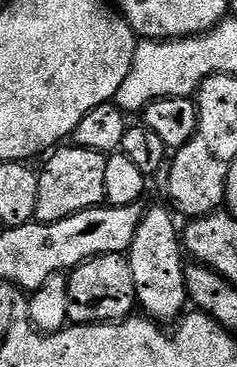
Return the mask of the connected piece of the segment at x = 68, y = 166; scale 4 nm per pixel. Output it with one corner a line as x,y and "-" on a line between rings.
63,145
51,157
52,159
44,165
43,171
38,172
39,188
35,210
35,219
38,222
56,223
73,213
81,213
90,207
98,207
104,202
105,165
107,164
107,155
104,152
74,145

